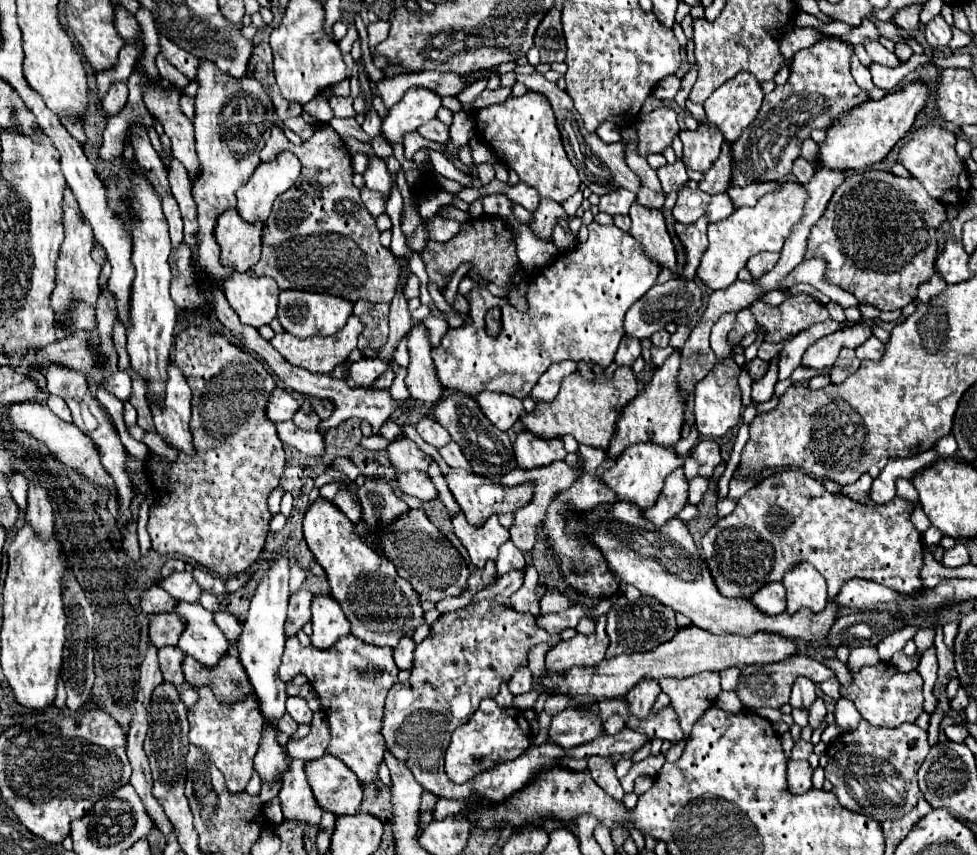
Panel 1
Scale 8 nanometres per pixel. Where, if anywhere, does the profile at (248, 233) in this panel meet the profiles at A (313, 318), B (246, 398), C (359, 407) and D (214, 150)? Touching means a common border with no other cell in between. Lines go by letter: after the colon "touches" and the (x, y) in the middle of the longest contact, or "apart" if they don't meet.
A: apart
B: apart
C: apart
D: touches (217, 242)

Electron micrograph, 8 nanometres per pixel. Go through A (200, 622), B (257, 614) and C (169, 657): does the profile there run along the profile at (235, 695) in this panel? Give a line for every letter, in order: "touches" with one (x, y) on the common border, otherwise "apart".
A: touches (205, 666)
B: touches (246, 674)
C: touches (182, 668)

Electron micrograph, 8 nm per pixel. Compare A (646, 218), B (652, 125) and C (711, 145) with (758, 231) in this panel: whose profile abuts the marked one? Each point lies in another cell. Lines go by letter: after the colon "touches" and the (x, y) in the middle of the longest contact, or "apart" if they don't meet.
A: apart
B: apart
C: apart

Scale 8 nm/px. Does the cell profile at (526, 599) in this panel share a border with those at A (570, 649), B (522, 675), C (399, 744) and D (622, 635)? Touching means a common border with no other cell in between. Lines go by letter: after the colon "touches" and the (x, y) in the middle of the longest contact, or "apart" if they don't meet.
A: apart
B: apart
C: touches (524, 612)
D: apart

